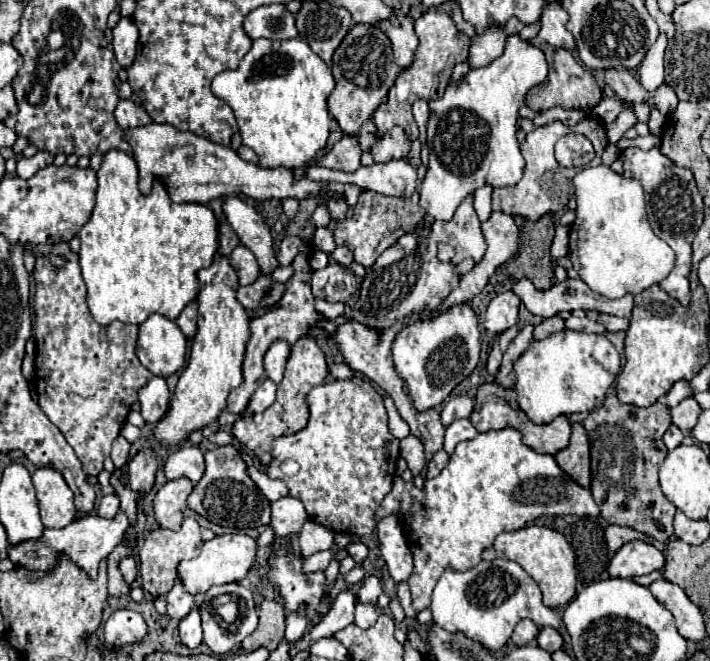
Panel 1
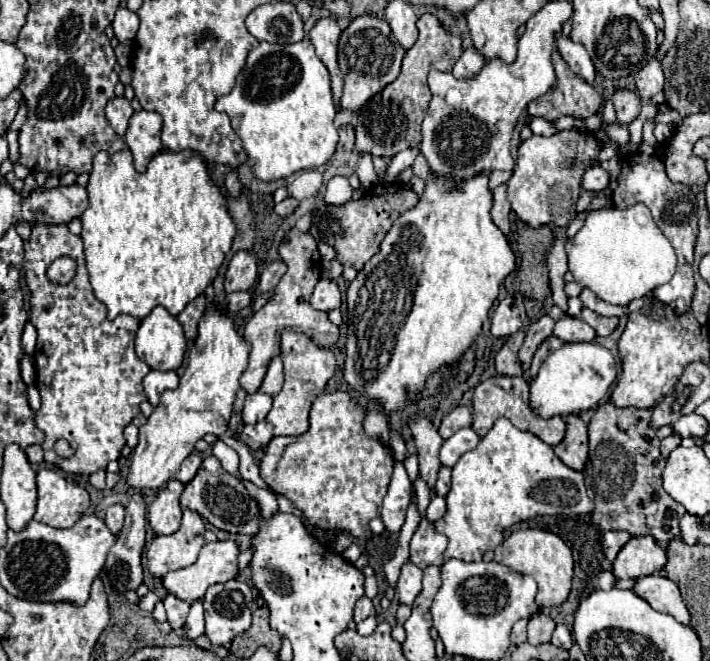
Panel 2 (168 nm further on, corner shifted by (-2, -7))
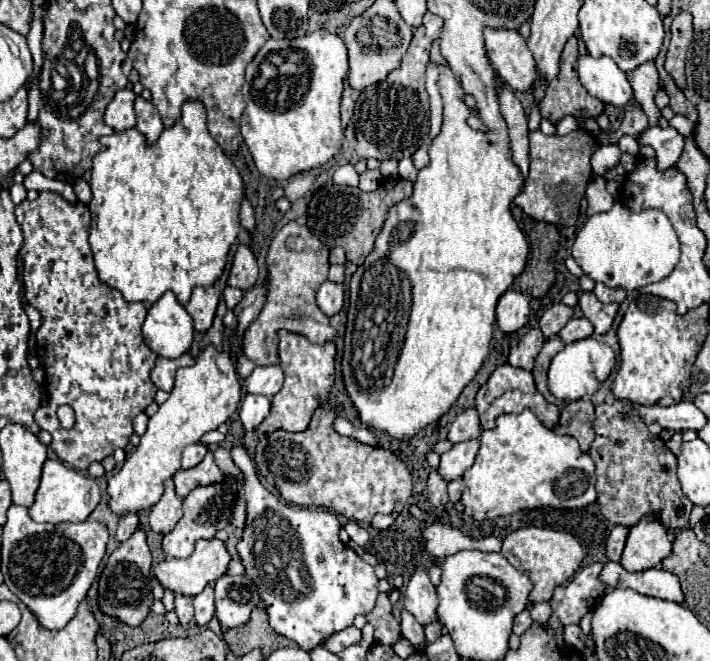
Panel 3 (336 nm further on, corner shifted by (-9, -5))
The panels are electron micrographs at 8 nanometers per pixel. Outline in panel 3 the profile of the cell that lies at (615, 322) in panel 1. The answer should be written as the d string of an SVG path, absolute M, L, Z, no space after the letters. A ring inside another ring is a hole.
M580 292L578 306L582 314L594 324L596 334L606 334L612 328L618 304L602 304L592 292Z

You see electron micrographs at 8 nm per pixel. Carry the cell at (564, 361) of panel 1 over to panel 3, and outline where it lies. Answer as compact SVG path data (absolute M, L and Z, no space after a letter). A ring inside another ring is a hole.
M594 338L576 340L572 344L566 344L566 348L560 350L552 358L552 364L548 370L548 390L558 400L564 400L564 402L576 402L582 398L590 398L608 380L614 366L616 366L616 356L608 344L598 342Z

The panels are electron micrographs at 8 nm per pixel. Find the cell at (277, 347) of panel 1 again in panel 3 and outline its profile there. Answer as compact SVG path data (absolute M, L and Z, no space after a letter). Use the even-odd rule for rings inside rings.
M258 366L250 378L244 380L244 388L250 394L264 394L272 398L284 384L284 372L280 366Z

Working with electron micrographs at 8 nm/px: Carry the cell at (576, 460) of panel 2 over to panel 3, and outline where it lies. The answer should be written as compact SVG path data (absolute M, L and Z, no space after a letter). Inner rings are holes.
M576 400L576 402L570 402L562 408L560 426L554 432L576 438L580 444L580 450L588 452L590 444L596 436L592 422L594 422L592 402L590 400Z

